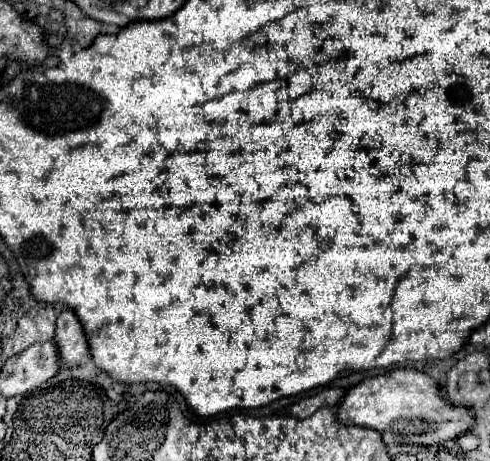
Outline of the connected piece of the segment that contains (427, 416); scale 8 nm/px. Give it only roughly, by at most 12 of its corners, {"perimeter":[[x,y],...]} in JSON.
{"perimeter":[[394,369],[350,389],[338,417],[386,443],[434,445],[474,427],[438,381]]}

